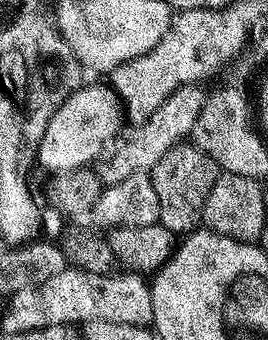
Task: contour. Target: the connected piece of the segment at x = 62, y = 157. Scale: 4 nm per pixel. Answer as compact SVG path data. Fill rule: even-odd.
M105 83L89 84L77 88L59 106L56 114L52 114L52 122L48 122L48 130L44 130L44 138L38 147L37 163L43 164L50 172L71 172L93 165L100 150L104 150L107 142L124 127L124 105L113 87Z

